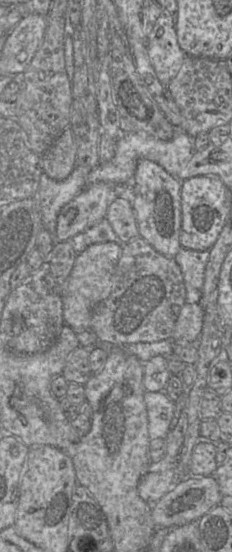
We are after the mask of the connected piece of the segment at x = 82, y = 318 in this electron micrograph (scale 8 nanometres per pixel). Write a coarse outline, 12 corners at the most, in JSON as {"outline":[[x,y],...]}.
{"outline":[[120,245],[77,255],[62,292],[65,325],[90,329],[112,291]]}

